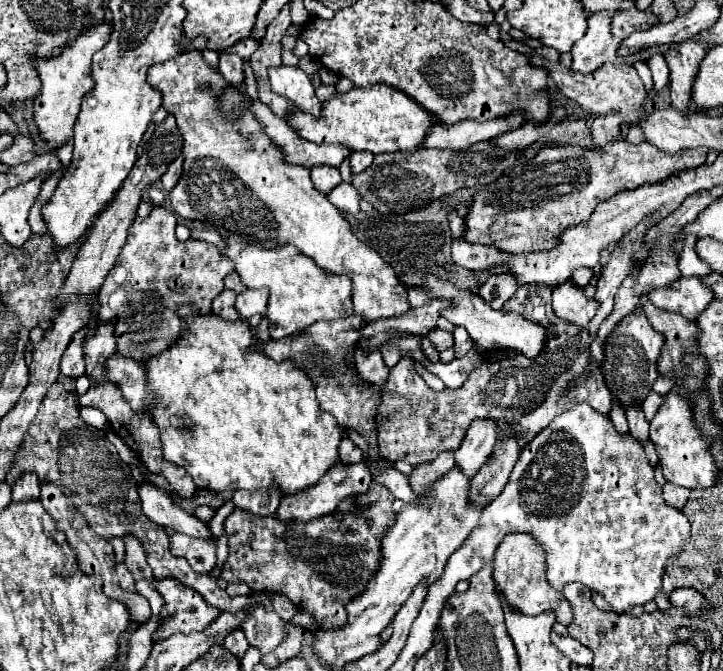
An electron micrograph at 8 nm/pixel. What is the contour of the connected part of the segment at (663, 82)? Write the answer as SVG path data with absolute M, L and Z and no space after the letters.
M654 54L648 60L648 66L652 70L652 80L654 80L654 90L662 92L668 86L668 66L664 62L662 54Z

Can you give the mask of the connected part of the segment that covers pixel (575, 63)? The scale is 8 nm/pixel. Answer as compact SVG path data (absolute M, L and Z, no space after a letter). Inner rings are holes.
M606 12L588 16L588 32L572 46L572 70L580 74L594 72L604 62L616 60L622 39L610 34L610 18Z

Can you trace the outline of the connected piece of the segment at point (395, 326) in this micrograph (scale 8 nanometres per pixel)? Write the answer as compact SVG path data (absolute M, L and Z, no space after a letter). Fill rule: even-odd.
M434 298L430 304L424 304L420 308L410 308L406 314L398 318L388 320L376 320L372 324L362 326L362 336L374 336L378 332L394 330L394 332L406 332L416 336L426 336L432 328L436 328L436 322L440 318L440 312L450 308L450 300L446 298Z

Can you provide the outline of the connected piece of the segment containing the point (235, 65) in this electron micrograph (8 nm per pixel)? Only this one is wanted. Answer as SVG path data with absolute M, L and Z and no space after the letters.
M236 54L230 56L220 56L220 64L218 64L218 72L234 86L242 86L244 84L244 72L242 72L242 58Z

